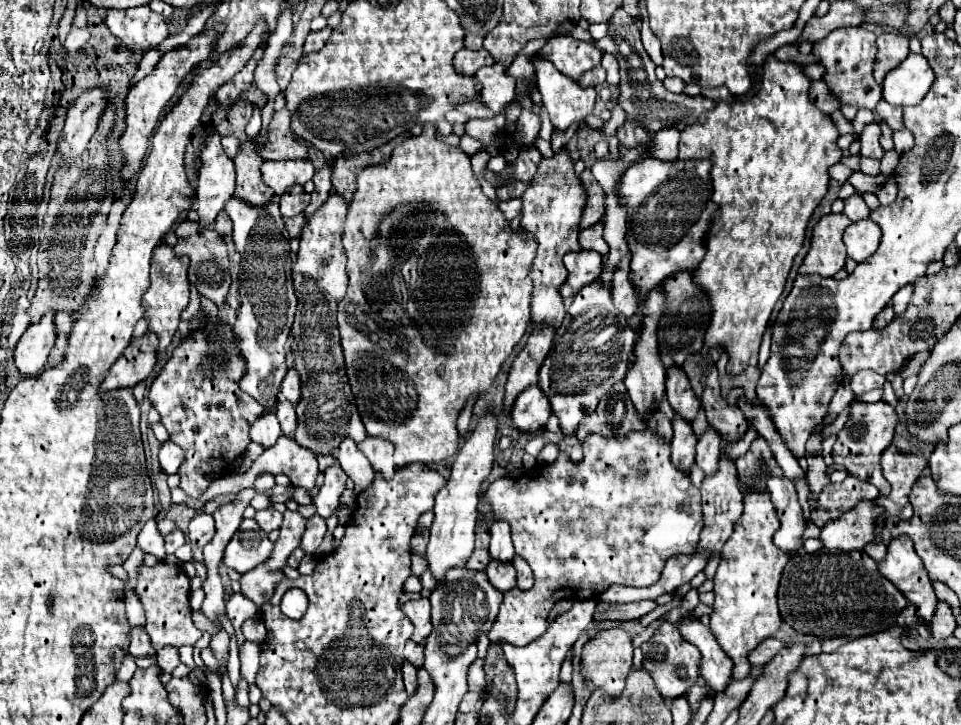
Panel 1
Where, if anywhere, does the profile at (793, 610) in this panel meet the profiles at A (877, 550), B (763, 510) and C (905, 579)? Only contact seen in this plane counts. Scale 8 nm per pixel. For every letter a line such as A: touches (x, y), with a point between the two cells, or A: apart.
A: touches (870, 556)
B: touches (777, 591)
C: touches (892, 583)

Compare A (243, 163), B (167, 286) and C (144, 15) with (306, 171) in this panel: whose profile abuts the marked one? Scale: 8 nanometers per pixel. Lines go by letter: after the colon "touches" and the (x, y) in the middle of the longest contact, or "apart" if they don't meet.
A: touches (264, 180)
B: apart
C: apart

